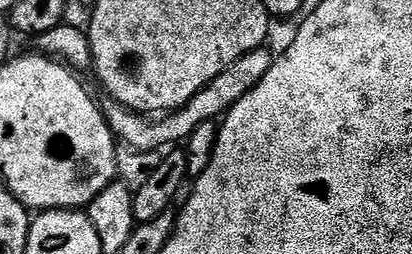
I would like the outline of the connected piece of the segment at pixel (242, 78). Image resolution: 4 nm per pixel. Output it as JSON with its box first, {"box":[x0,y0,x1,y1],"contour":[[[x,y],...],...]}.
{"box":[102,46,274,152],"contour":[[[263,46],[246,53],[238,61],[230,64],[218,77],[214,77],[214,81],[207,83],[187,106],[181,107],[179,111],[157,118],[160,119],[157,123],[152,120],[155,118],[139,111],[129,111],[121,103],[108,101],[107,104],[105,102],[102,110],[105,117],[108,118],[112,134],[116,136],[119,142],[133,146],[136,150],[147,152],[159,152],[161,149],[183,144],[192,136],[194,129],[198,129],[198,125],[202,125],[211,119],[219,120],[227,115],[231,107],[238,105],[238,101],[242,101],[242,97],[246,97],[246,93],[250,93],[252,89],[257,87],[262,81],[262,77],[266,77],[266,73],[270,73],[274,55],[271,55],[268,50],[267,46]]]}

